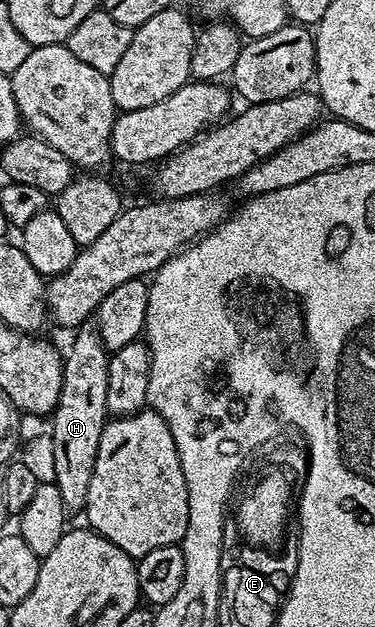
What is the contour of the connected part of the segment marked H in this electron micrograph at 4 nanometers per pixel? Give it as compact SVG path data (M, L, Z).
M80 327L74 336L71 349L65 352L63 385L55 411L49 416L49 433L53 440L53 461L56 467L54 483L57 490L61 490L61 498L68 510L83 510L87 506L89 478L93 478L97 446L101 442L103 427L109 419L109 352L103 346L103 337L94 327Z

